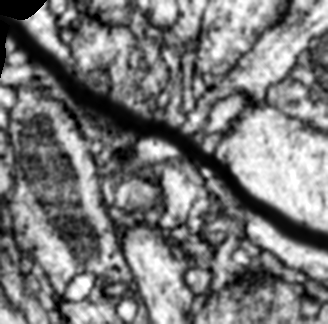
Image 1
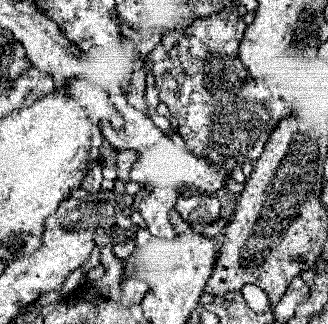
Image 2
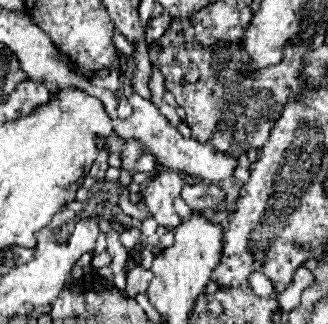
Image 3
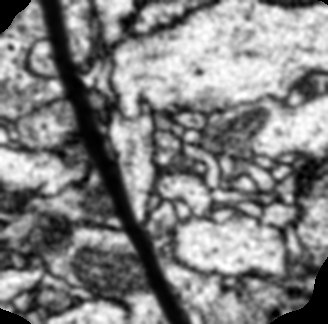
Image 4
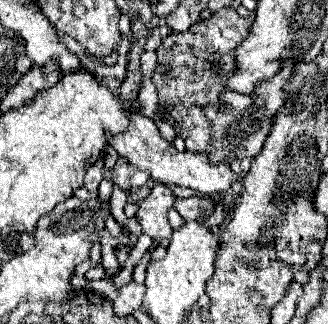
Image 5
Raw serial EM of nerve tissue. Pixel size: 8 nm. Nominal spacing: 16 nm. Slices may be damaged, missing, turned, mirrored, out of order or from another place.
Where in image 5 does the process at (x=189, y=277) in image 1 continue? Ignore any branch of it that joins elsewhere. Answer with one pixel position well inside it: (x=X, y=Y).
(x=129, y=300)

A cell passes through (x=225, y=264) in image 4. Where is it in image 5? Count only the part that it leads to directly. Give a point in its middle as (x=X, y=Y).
(x=174, y=284)

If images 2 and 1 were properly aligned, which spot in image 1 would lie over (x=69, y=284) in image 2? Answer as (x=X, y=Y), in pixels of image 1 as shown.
(x=273, y=264)

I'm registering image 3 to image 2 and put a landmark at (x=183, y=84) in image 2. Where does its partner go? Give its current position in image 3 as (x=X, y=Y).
(x=189, y=72)

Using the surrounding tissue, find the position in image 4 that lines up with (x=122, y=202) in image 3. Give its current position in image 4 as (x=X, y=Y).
(x=211, y=159)

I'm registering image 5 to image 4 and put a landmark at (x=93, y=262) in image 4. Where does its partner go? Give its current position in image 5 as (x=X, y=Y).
(x=298, y=151)

